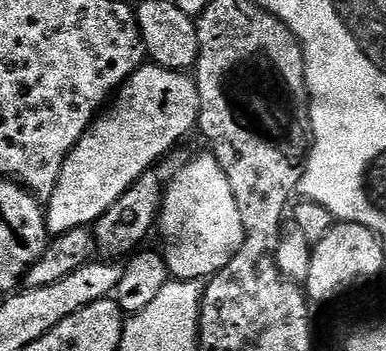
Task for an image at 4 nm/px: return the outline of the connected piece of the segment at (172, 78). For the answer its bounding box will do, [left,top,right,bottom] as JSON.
[45,65,199,237]

